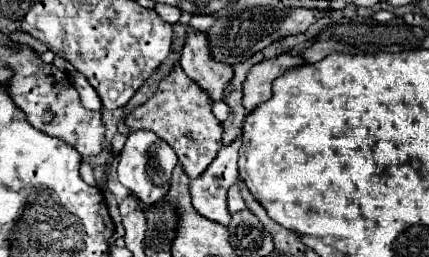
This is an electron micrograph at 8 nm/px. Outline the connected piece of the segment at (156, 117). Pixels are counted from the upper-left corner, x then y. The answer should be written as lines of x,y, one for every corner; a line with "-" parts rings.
177,62
171,74
159,82
155,94
125,118
125,124
129,126
131,132
151,130
159,138
163,138
177,152
179,164
185,168
187,176
195,178
213,162
217,152
223,148
221,142
223,128
211,108
213,108
211,96
203,92
201,86
195,84

